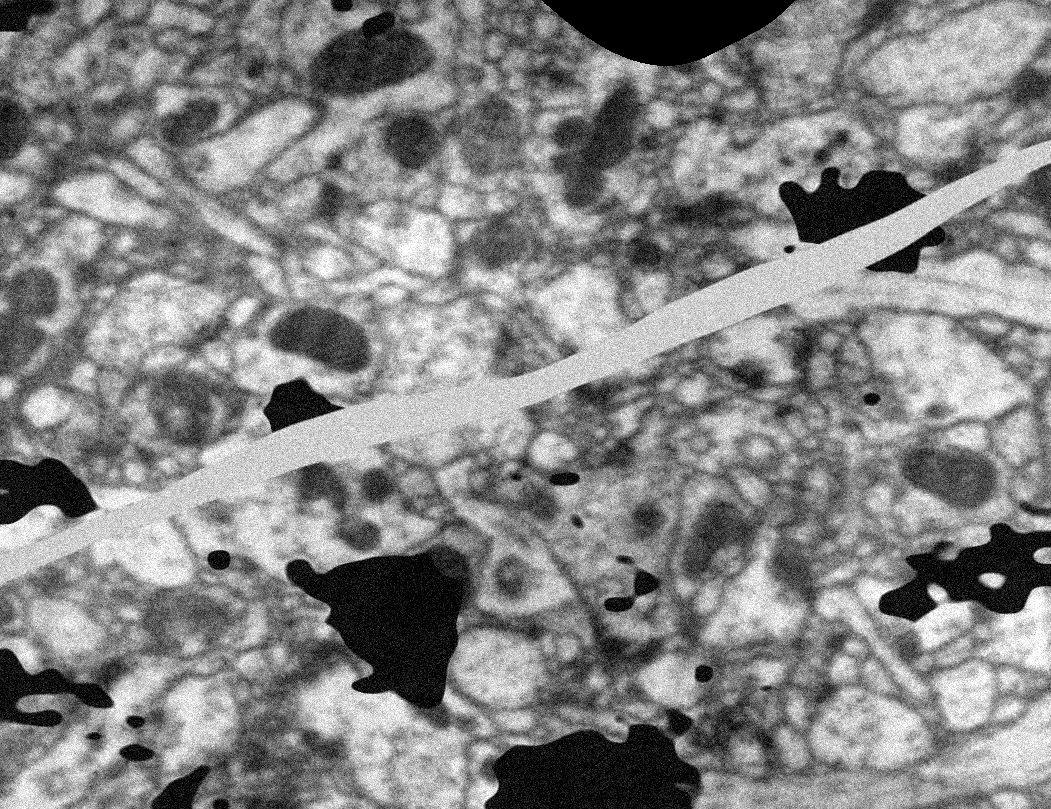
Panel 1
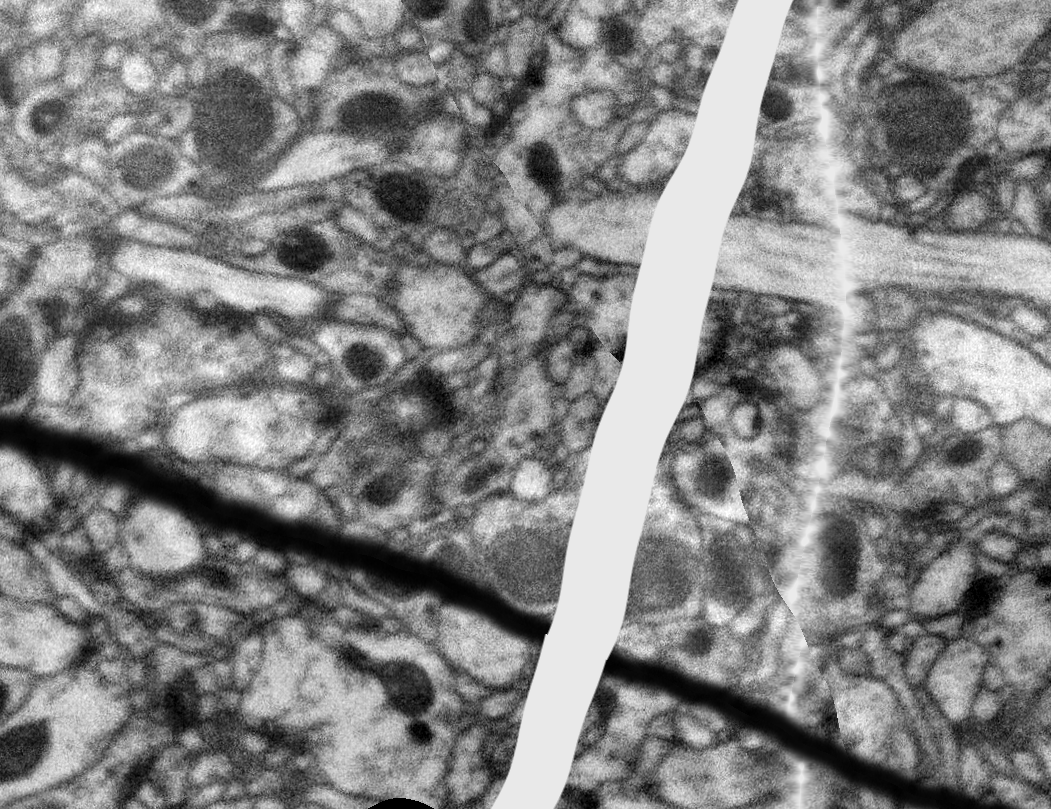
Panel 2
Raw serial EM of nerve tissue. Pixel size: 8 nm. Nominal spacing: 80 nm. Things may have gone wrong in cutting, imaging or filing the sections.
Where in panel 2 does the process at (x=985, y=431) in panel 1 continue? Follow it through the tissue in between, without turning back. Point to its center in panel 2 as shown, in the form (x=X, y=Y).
(x=967, y=417)

